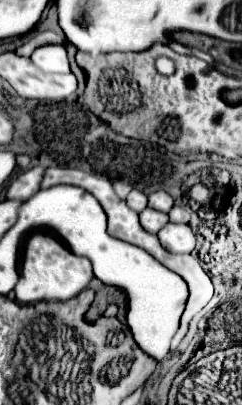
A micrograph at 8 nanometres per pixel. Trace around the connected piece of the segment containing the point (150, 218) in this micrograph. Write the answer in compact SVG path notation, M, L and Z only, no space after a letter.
M144 208L144 210L140 212L140 224L142 224L142 228L144 228L146 232L156 234L166 222L168 222L168 214L158 212L158 210L154 210L154 208Z

